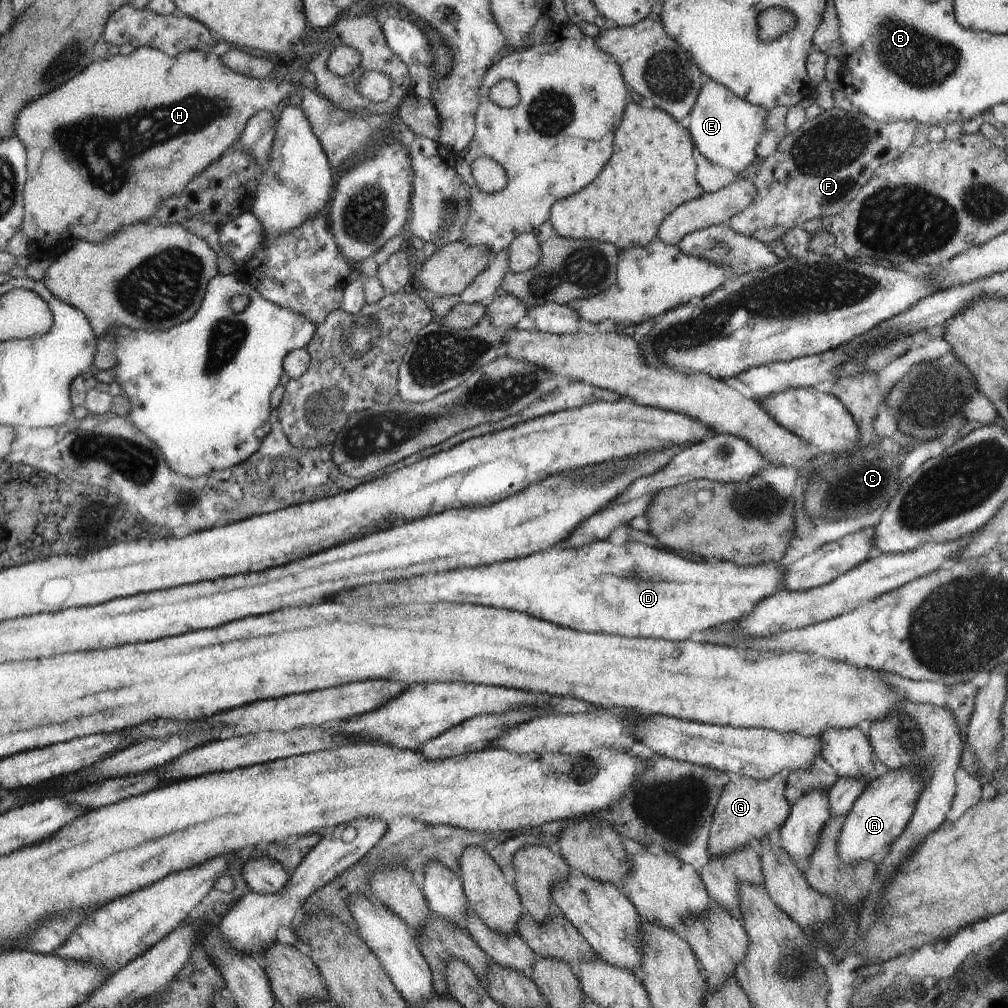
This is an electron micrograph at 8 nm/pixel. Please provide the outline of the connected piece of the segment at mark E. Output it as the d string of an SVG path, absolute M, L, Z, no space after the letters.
M708 79L704 88L700 90L696 104L690 112L690 126L688 132L693 140L695 149L712 164L732 172L738 178L754 161L756 149L762 134L766 132L766 108L749 104L746 100L736 96L714 80Z

